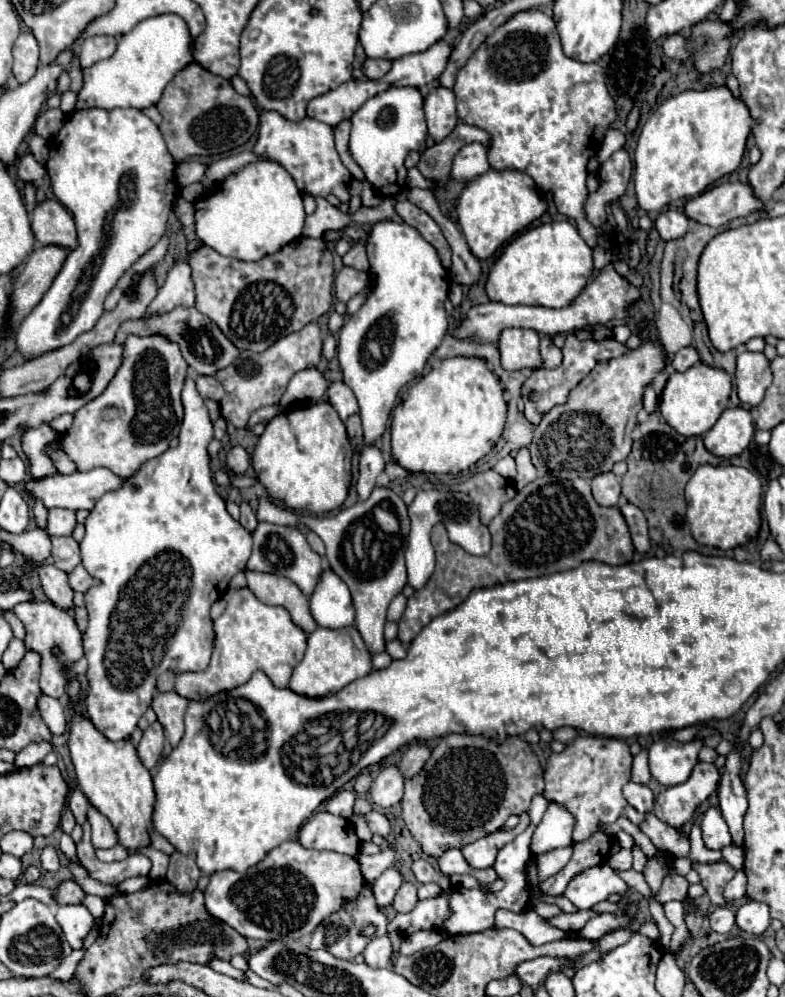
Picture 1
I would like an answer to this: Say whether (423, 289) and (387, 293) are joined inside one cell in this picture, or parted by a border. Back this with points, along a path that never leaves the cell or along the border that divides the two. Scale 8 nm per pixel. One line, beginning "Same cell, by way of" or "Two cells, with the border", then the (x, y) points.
Same cell, by way of (405, 295)

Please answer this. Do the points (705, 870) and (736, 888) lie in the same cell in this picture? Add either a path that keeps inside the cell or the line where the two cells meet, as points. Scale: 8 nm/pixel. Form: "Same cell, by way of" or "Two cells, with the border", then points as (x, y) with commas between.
Two cells, with the border (737, 871), (734, 874), (734, 878), (724, 888), (724, 898), (734, 901), (742, 899), (746, 895)

